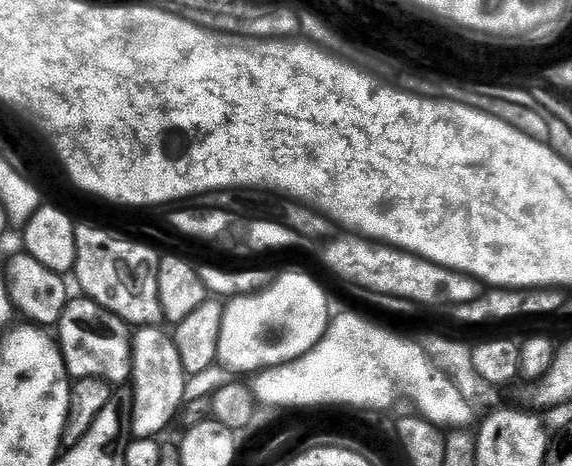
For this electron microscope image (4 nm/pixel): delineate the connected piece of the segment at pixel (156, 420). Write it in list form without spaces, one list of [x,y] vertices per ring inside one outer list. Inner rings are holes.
[[[143,326],[134,333],[131,342],[131,436],[150,440],[162,437],[162,432],[175,420],[183,399],[187,396],[187,383],[189,377],[187,371],[181,366],[181,354],[177,354],[175,337],[170,331],[162,332],[159,326]]]

